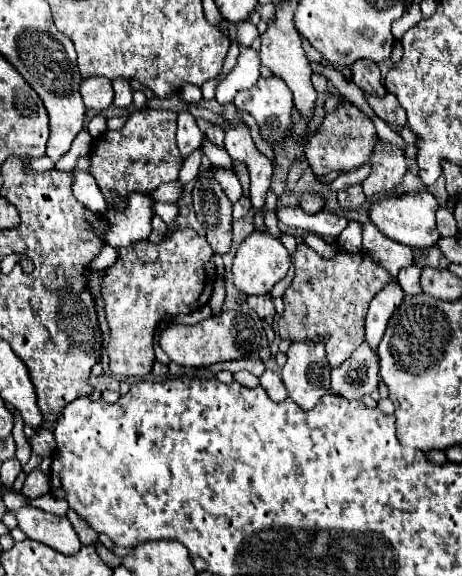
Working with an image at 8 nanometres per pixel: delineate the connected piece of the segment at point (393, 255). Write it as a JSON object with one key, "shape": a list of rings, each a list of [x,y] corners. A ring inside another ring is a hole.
{"shape":[[[372,223],[363,225],[362,251],[368,254],[372,260],[376,260],[380,266],[384,266],[394,278],[400,268],[408,266],[412,262],[412,248],[404,246],[400,242],[394,242],[380,234]]]}

